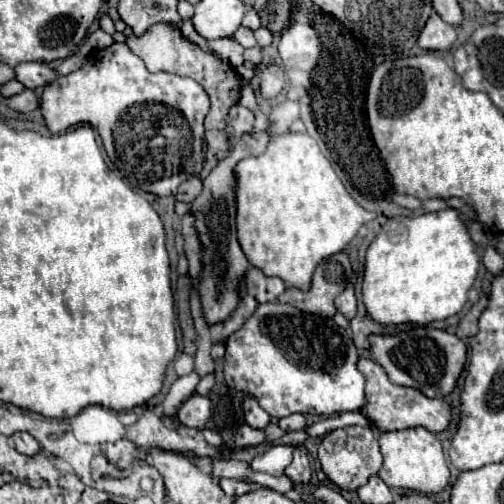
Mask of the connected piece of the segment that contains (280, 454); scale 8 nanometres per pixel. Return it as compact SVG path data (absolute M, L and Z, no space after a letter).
M275 444L271 448L267 448L265 452L257 454L251 462L253 468L259 468L261 472L273 474L273 476L281 476L285 472L285 468L291 464L293 460L293 446L289 444Z

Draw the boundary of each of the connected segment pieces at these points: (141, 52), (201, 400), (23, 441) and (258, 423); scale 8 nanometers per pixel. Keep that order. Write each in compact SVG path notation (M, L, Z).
M155 24L153 28L149 28L143 36L135 36L131 34L127 38L127 46L145 62L149 72L171 72L177 76L189 76L193 80L197 80L199 84L203 84L207 96L211 98L211 110L205 118L205 140L207 140L207 156L205 156L205 164L203 170L199 174L201 180L207 178L207 174L213 170L213 166L223 160L223 156L227 156L231 152L231 138L227 134L227 114L229 110L237 104L239 94L241 94L241 78L239 74L221 58L217 58L211 52L201 50L195 42L187 40L181 30L171 24Z
M191 396L181 408L179 408L179 420L189 428L205 428L205 422L211 414L211 400L209 396Z
M15 432L13 434L13 440L15 440L15 448L21 452L21 454L29 454L33 456L35 452L41 450L41 444L27 432Z
M247 396L243 400L243 412L245 412L245 422L251 424L253 428L265 428L269 424L269 414L259 406L257 398Z

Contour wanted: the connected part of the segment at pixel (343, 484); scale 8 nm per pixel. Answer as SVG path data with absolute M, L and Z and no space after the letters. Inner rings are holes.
M363 426L337 428L323 436L323 440L319 444L319 462L333 484L337 484L343 490L357 490L371 476L375 476L383 464L377 434Z

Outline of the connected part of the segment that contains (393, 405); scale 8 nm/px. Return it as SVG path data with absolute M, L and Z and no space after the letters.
M359 358L359 370L367 378L367 408L363 408L363 414L369 416L381 430L393 432L423 426L429 432L443 432L449 426L451 406L447 402L441 404L437 398L427 398L415 388L393 384L383 368L379 368L379 364L375 364L371 358Z

